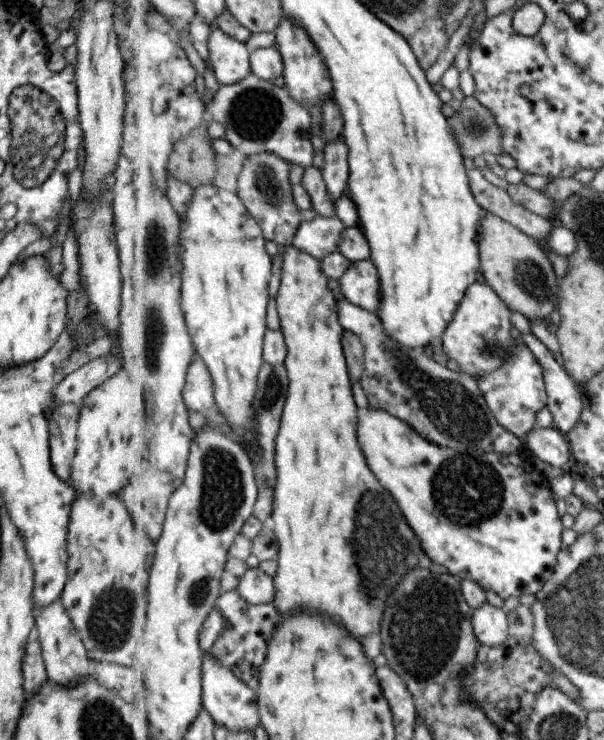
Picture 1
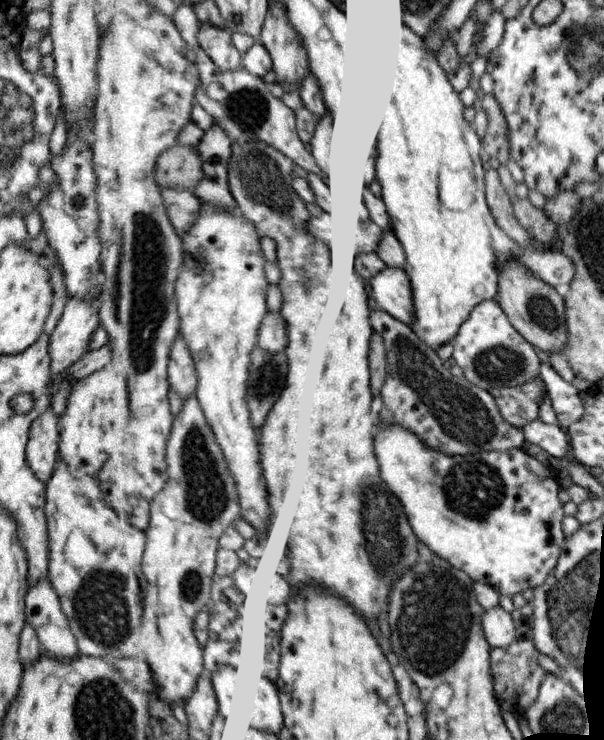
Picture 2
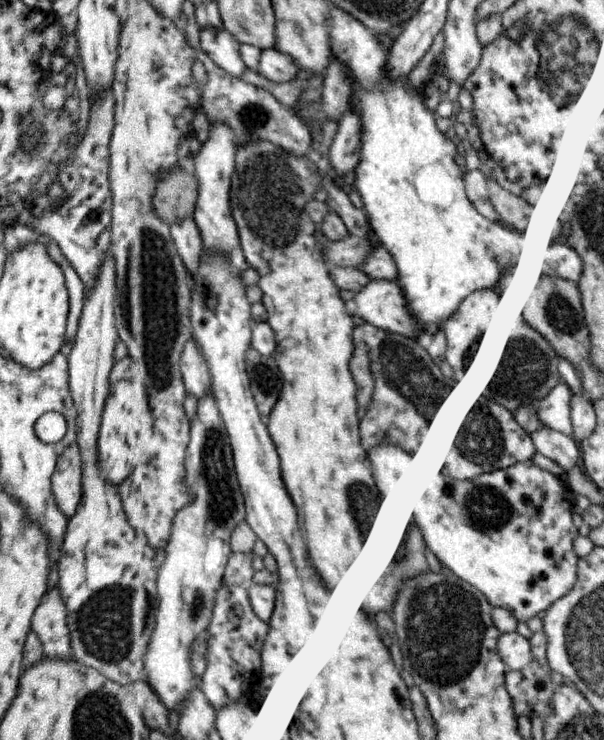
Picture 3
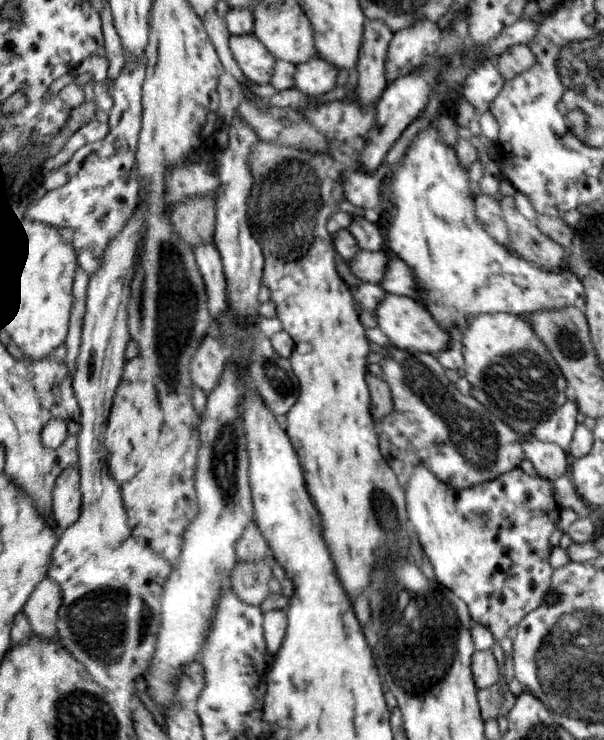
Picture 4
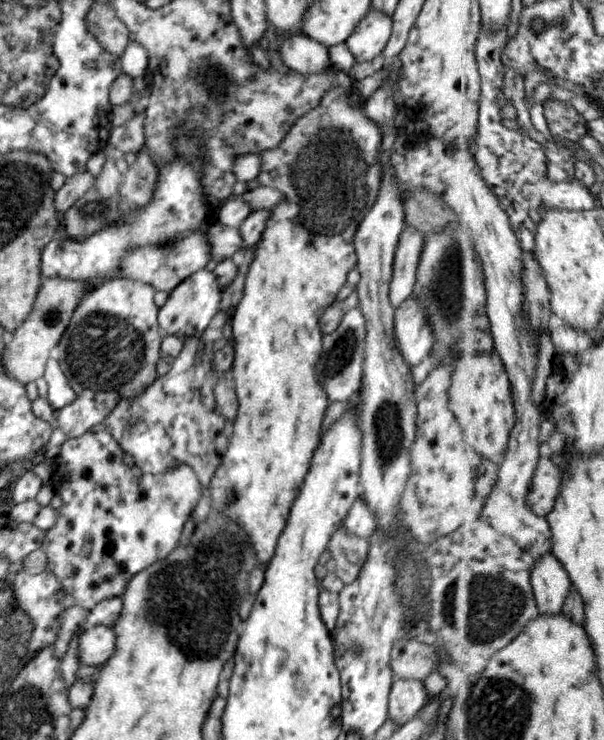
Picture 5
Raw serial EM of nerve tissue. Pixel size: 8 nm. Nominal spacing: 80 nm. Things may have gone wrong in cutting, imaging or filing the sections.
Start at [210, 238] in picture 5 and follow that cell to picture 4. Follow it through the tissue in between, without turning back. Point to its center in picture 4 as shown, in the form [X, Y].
[369, 268]

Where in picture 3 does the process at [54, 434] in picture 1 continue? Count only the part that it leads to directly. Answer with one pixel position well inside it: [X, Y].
[66, 487]

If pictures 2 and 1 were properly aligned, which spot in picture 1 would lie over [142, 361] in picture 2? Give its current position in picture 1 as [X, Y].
[159, 364]

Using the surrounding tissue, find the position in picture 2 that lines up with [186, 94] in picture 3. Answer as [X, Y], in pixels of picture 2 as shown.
[183, 81]

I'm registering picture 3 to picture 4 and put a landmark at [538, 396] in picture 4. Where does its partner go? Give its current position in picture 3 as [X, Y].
[540, 378]

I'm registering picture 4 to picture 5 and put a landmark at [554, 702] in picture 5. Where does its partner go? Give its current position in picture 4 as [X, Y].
[31, 714]

